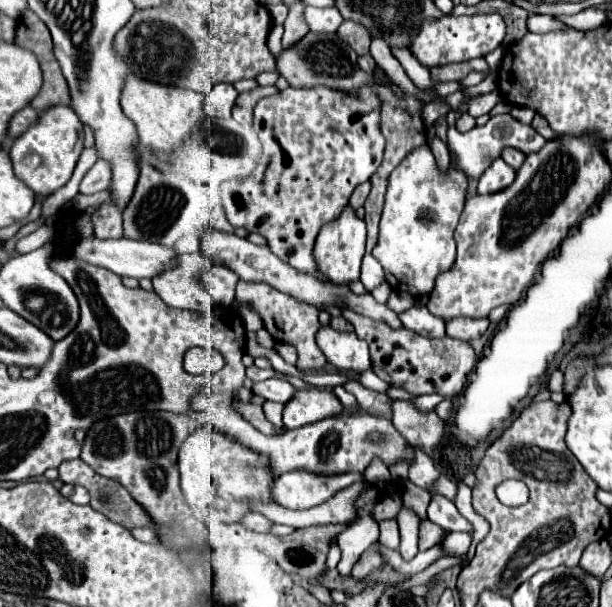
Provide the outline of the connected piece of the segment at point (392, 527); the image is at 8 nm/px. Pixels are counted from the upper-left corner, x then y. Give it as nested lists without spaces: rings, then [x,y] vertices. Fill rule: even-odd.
[[[382,519],[380,523],[380,543],[388,549],[398,549],[400,543],[400,535],[398,535],[398,525],[394,519]]]

